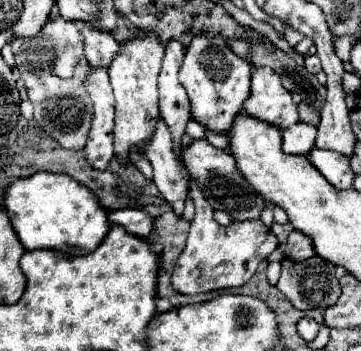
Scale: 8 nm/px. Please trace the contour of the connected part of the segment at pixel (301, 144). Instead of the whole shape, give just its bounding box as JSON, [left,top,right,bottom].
[283,123,317,155]

